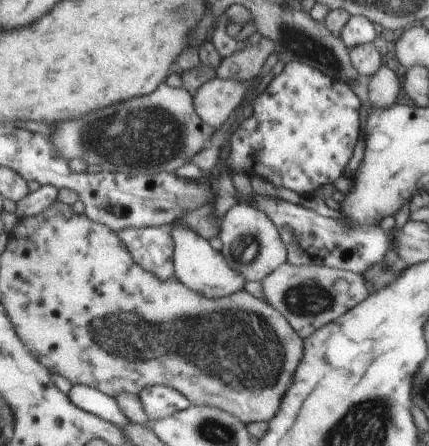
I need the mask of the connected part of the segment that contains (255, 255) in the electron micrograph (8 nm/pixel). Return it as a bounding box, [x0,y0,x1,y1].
[219,202,289,281]

